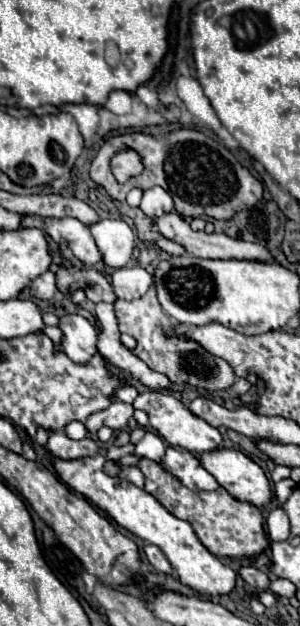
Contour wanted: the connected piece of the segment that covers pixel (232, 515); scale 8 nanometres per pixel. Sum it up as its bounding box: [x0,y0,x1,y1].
[139,458,267,558]

